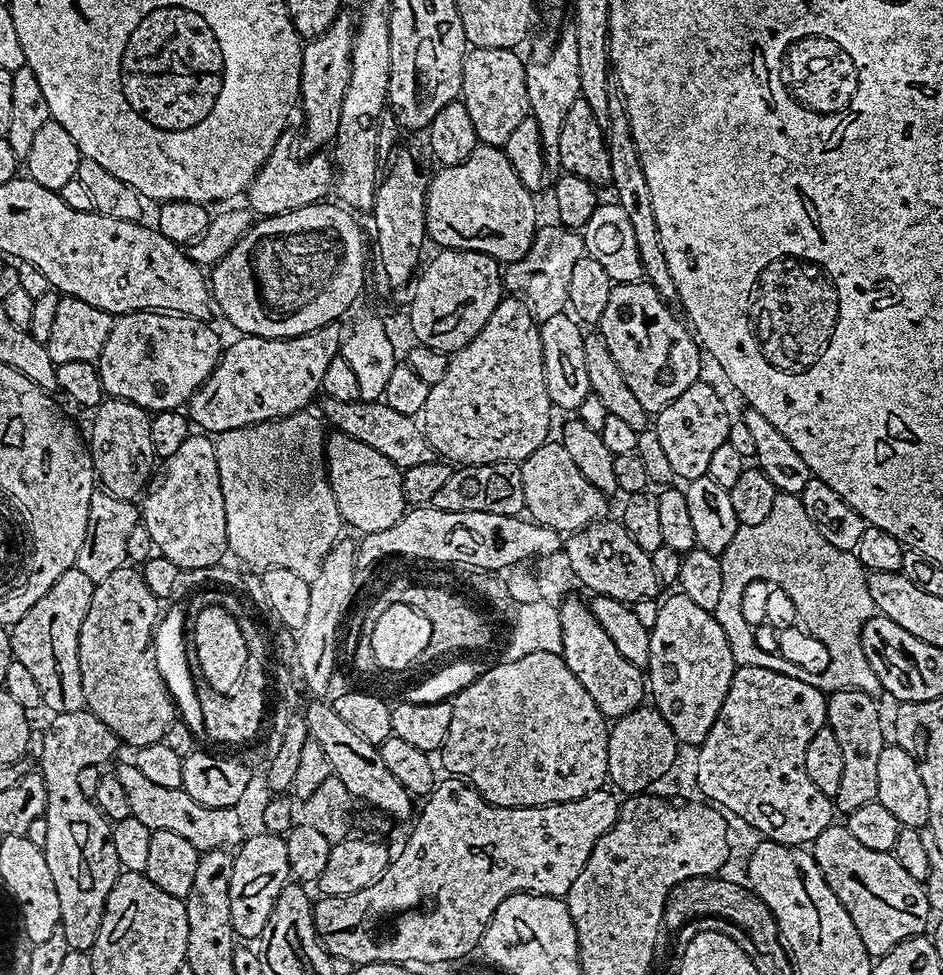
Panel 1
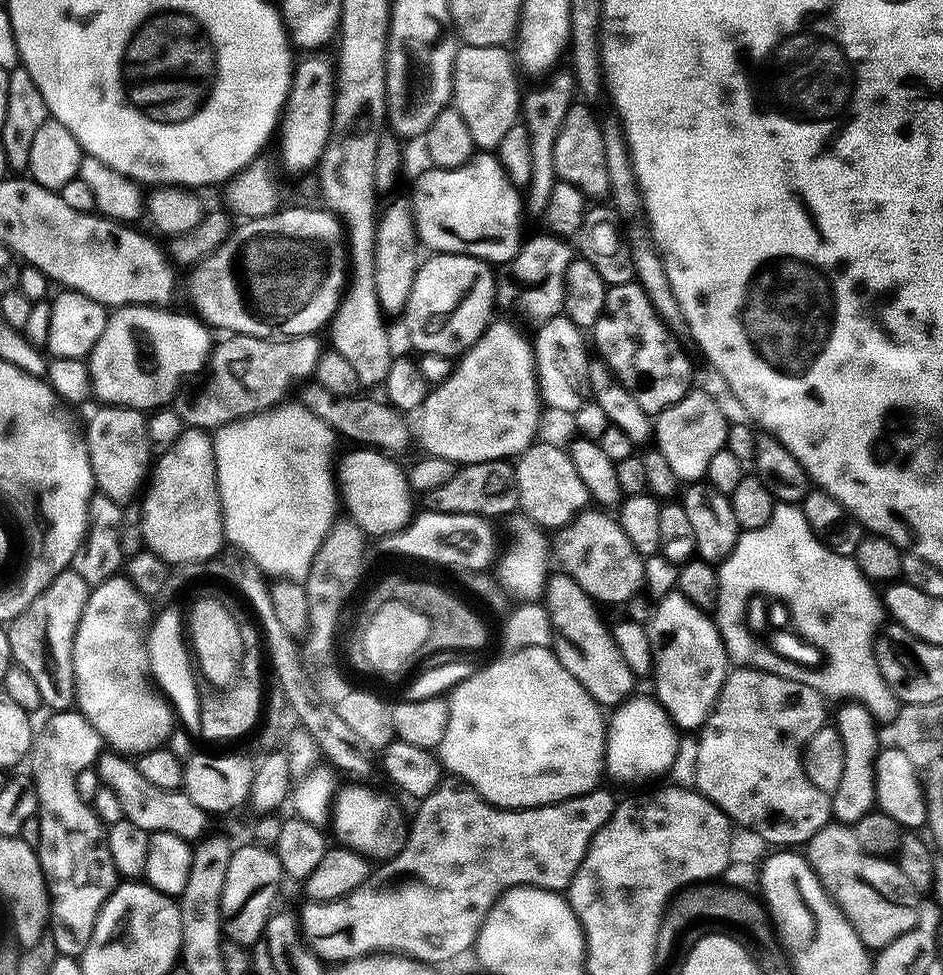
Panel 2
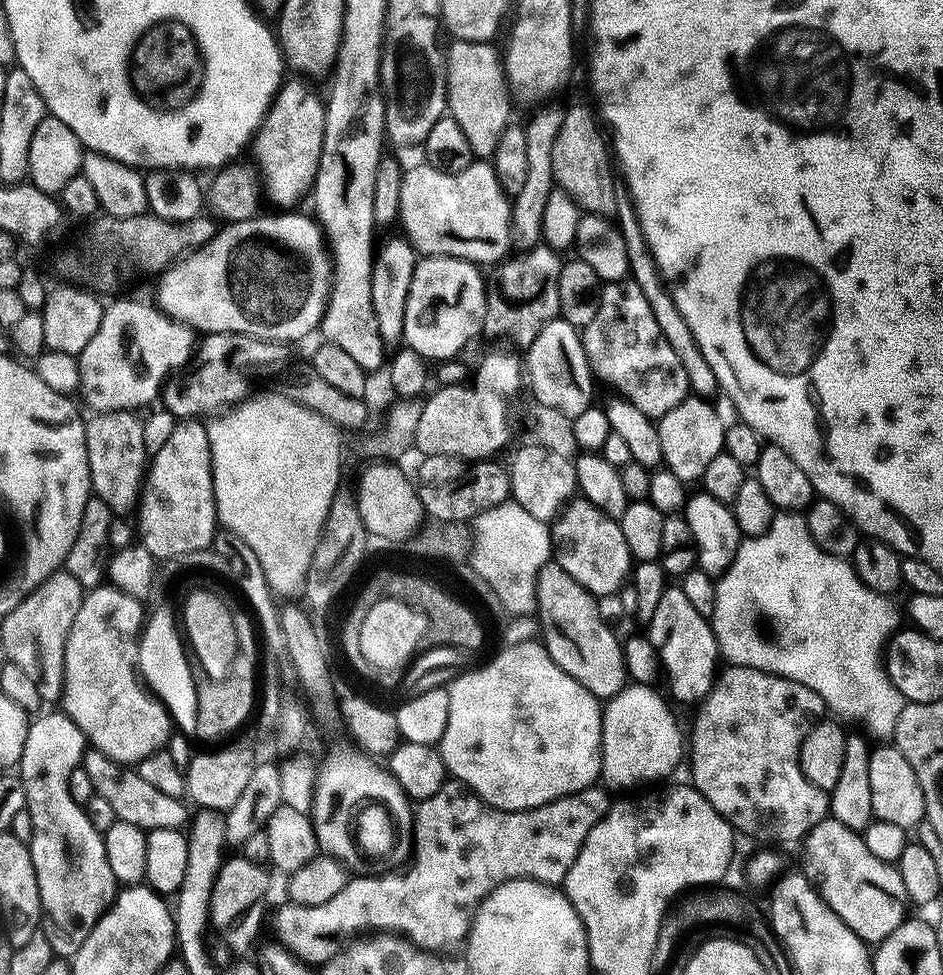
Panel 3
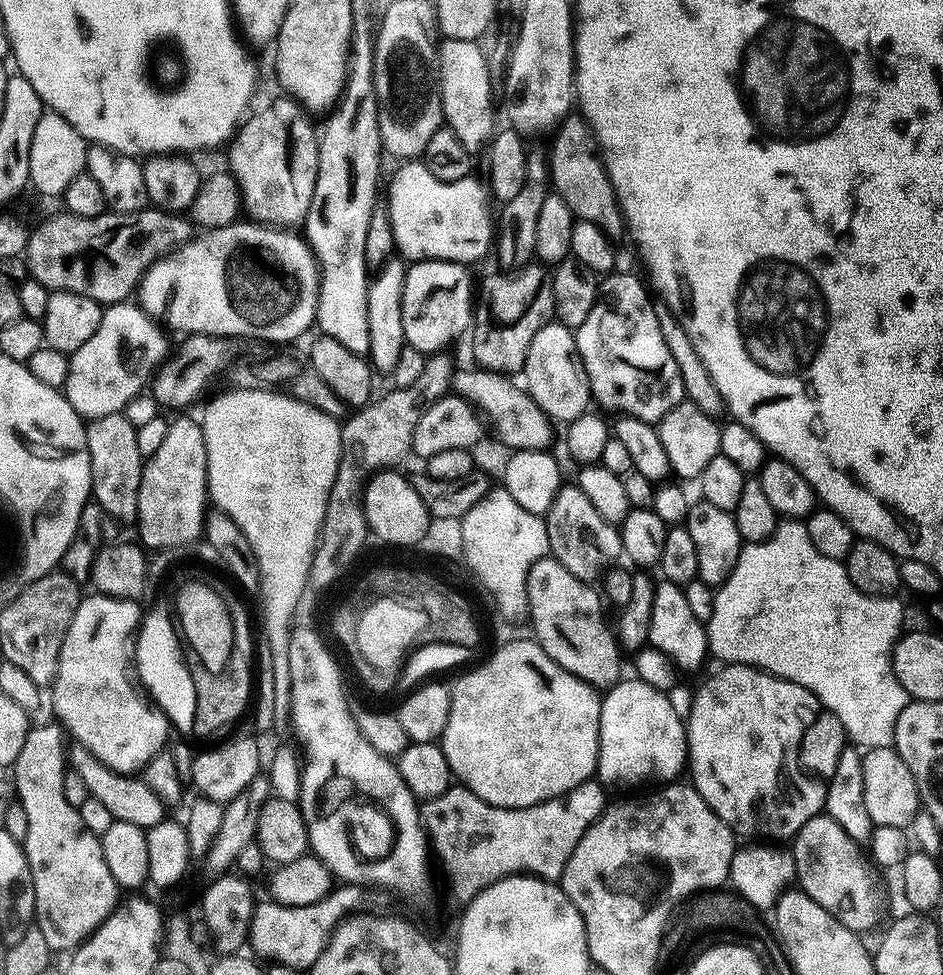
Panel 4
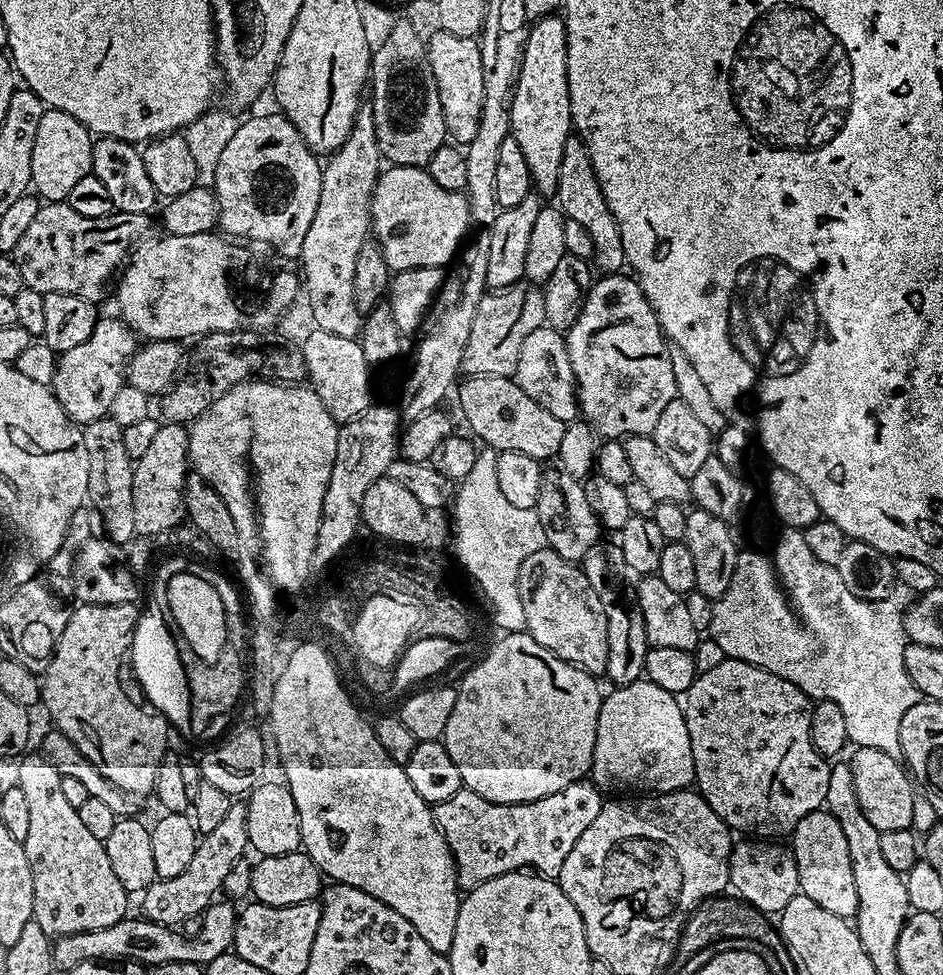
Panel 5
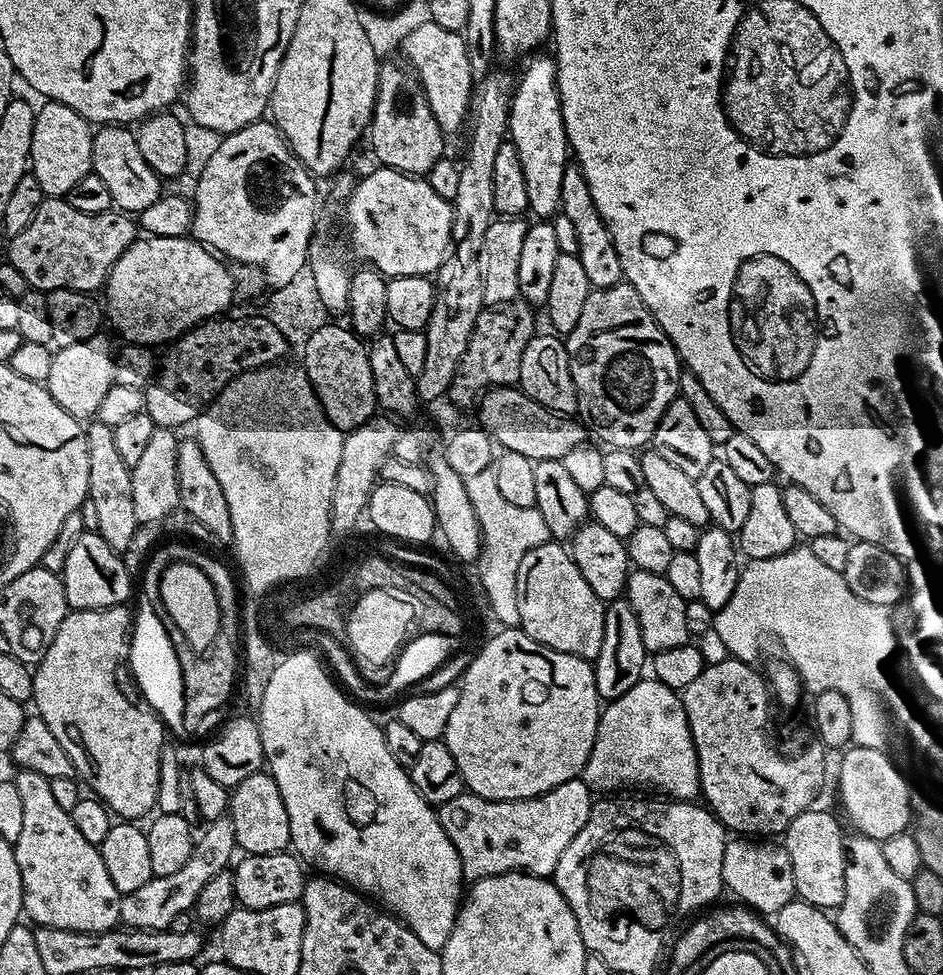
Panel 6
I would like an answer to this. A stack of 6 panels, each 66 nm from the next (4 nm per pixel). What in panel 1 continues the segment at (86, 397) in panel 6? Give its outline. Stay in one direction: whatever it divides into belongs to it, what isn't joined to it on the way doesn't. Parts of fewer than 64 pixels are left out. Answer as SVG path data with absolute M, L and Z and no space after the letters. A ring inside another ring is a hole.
M130 312L119 317L98 361L105 393L134 402L152 414L183 409L220 361L220 336L208 326L190 316L162 312Z

